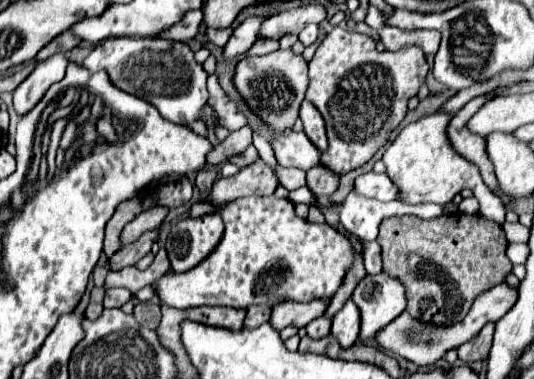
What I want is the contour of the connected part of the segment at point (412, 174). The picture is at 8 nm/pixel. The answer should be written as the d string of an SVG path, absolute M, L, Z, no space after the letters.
M435 111L431 115L425 115L423 119L417 119L415 123L407 125L397 139L391 143L391 147L383 153L383 163L387 167L387 175L393 183L401 189L401 201L405 203L449 203L457 193L461 193L465 187L471 187L479 199L479 213L493 219L495 223L505 223L505 207L499 197L493 197L489 193L487 185L483 183L479 169L469 163L465 157L457 155L449 143L447 137L447 125L453 113Z

